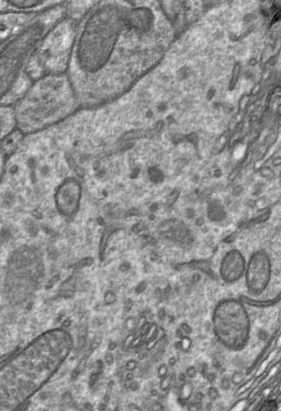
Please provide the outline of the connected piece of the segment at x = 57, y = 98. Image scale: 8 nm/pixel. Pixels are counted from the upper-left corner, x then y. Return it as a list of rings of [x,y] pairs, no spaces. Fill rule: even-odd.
[[[67,73],[48,74],[33,82],[25,96],[14,104],[16,128],[24,135],[44,129],[59,122],[80,106],[69,81]]]

